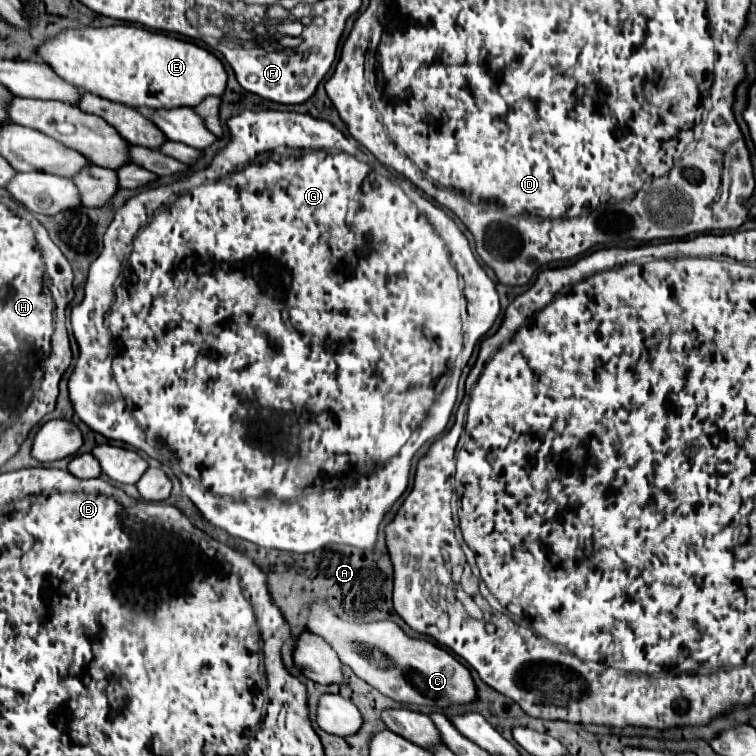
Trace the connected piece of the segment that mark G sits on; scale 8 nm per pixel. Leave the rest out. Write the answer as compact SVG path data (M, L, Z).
M244 111L228 121L228 129L232 141L216 155L208 169L188 173L182 181L166 187L142 191L116 211L114 221L104 235L104 251L90 267L84 301L71 310L70 323L80 347L80 357L68 381L70 399L76 413L90 429L108 439L142 449L162 465L168 465L182 481L184 495L190 497L208 521L230 535L266 549L297 554L312 553L330 543L370 549L376 543L380 521L408 485L414 453L446 429L456 403L462 371L476 343L490 331L500 313L494 281L476 261L468 239L442 209L427 203L418 192L417 203L412 203L404 193L403 179L390 179L388 171L378 171L366 163L362 159L364 153L360 153L360 149L332 123L302 113Z

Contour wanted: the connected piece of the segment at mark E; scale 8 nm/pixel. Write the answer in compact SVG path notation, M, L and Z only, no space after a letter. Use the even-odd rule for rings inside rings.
M134 25L62 31L38 51L40 61L48 63L68 83L134 109L196 107L208 95L222 95L228 81L222 61L208 49Z

